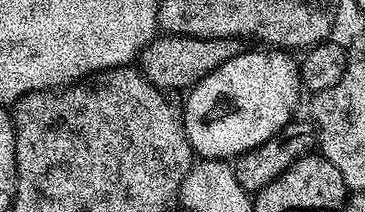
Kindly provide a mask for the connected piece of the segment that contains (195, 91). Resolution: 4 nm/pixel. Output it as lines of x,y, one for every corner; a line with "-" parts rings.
248,48
244,54
234,56
234,60
226,60
222,68
214,68
210,76
206,76
197,86
187,91
183,99
184,127
186,136
190,140
193,151
201,159
225,159
232,160
241,154
245,154
250,148
262,144
273,138
280,132
283,126
293,121
296,105
302,95
302,83
300,81
300,67
297,59
291,58
291,53
280,48
262,48
266,50
254,50

